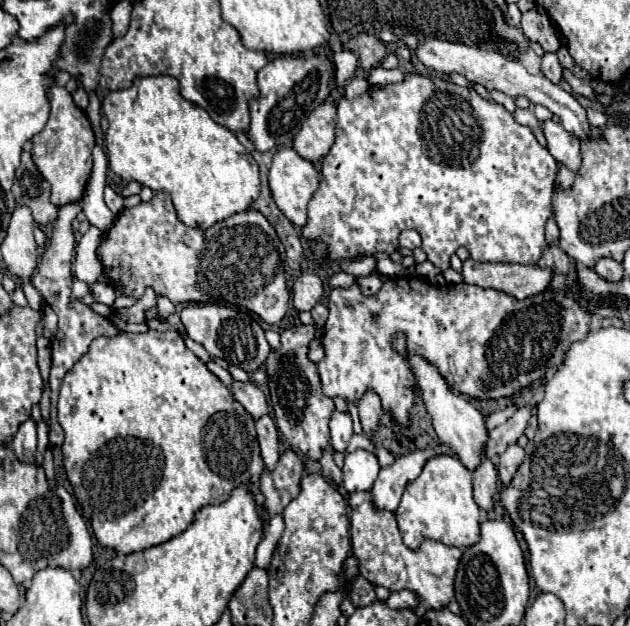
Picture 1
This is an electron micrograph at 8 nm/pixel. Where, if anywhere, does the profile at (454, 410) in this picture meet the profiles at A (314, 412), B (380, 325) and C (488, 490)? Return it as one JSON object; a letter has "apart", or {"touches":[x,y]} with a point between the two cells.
{"A":"apart","B":{"touches":[437,371]},"C":{"touches":[479,465]}}

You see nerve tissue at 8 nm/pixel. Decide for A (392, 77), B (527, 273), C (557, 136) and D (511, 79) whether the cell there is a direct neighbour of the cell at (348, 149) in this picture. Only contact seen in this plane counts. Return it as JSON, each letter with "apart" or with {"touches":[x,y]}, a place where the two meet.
{"A":{"touches":[390,83]},"B":{"touches":[501,261]},"C":{"touches":[552,155]},"D":{"touches":[437,75]}}

